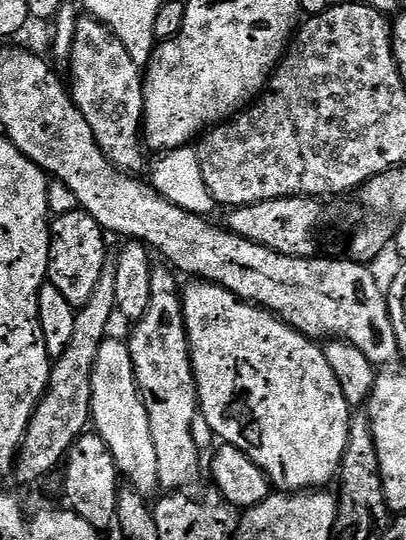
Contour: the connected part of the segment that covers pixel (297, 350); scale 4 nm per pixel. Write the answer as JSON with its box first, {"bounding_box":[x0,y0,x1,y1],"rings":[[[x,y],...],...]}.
{"bounding_box":[182,281,352,493],"rings":[[[205,281],[191,282],[191,287],[185,288],[182,295],[182,316],[186,319],[186,336],[190,342],[190,360],[194,370],[194,380],[198,386],[198,406],[201,418],[213,429],[215,436],[222,443],[230,443],[236,449],[248,453],[248,457],[266,474],[267,479],[279,492],[297,493],[307,489],[322,489],[327,486],[330,478],[339,474],[342,466],[342,458],[348,445],[350,436],[350,421],[352,408],[342,396],[340,381],[336,381],[336,373],[332,373],[332,365],[328,365],[328,357],[325,350],[315,340],[301,335],[295,327],[289,327],[282,322],[272,311],[259,307],[257,303],[251,303],[240,297],[236,297],[228,289],[224,289],[215,283]]]}

